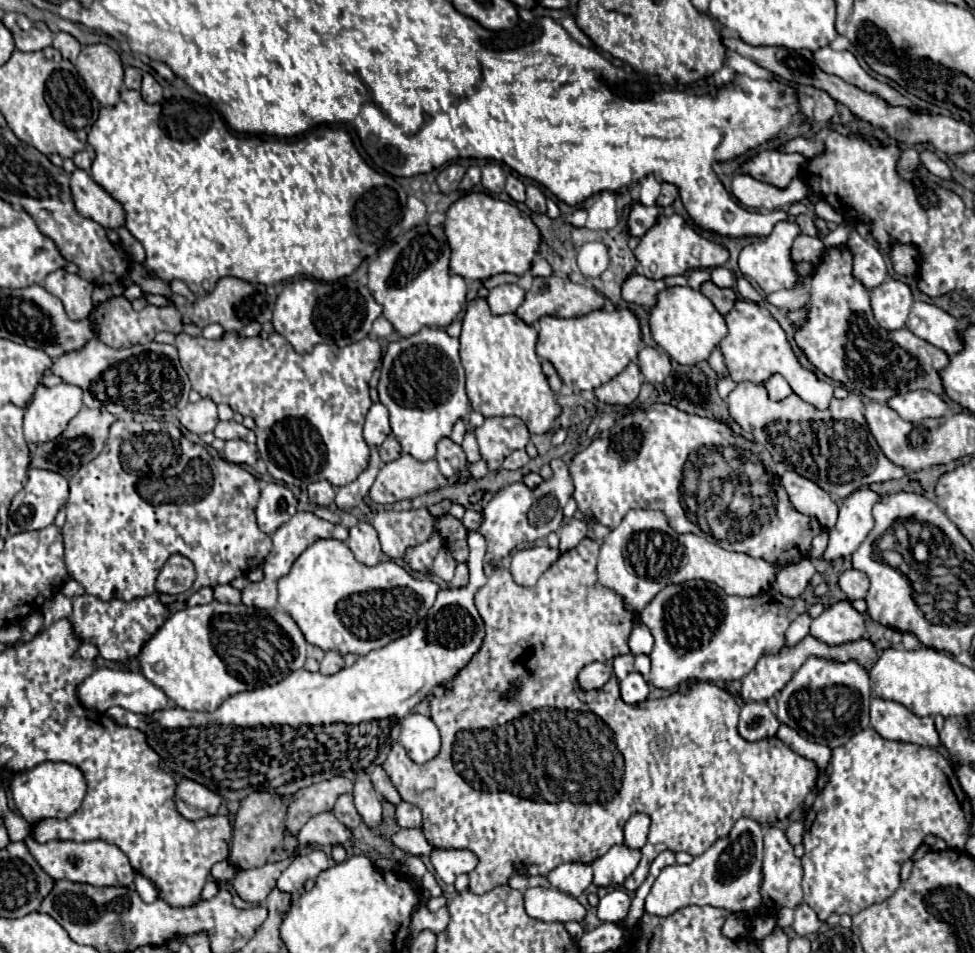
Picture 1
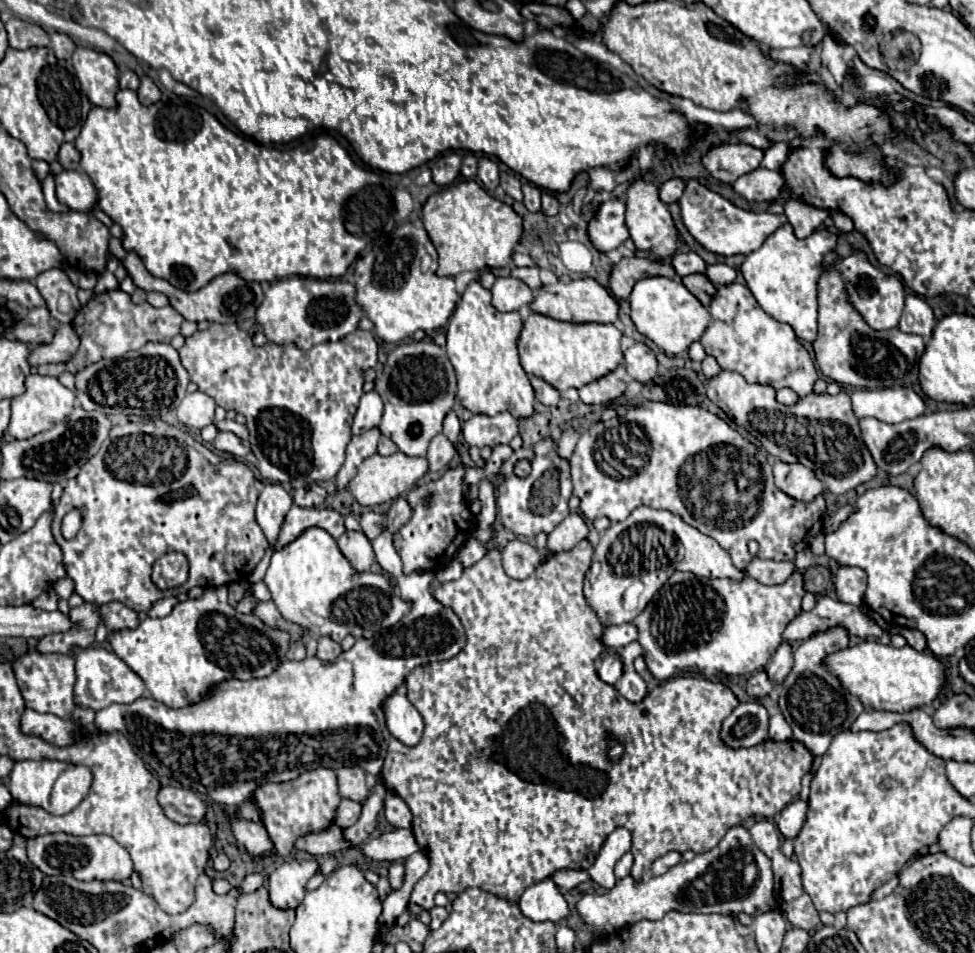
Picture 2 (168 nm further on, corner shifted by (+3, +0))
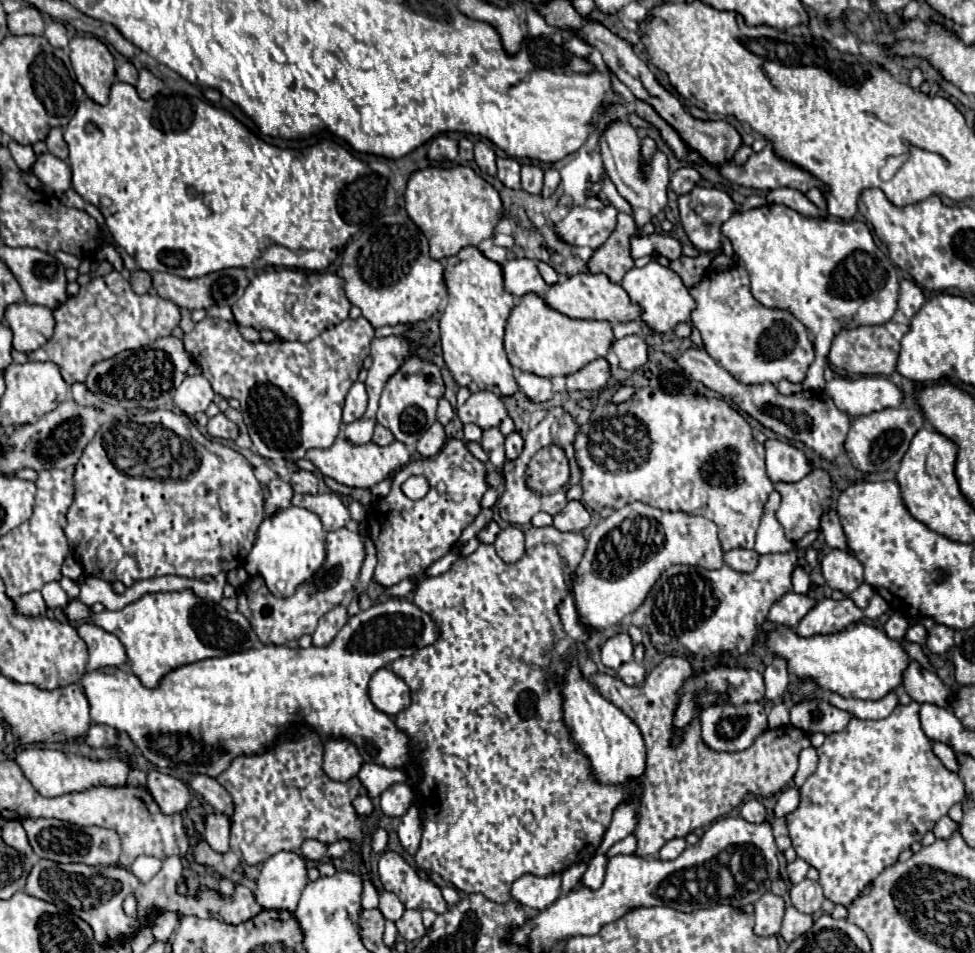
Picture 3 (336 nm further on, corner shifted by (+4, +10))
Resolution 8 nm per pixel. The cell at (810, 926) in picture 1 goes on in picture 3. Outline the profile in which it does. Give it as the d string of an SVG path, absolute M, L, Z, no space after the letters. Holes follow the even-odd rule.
M803 880L799 884L795 884L791 888L791 902L799 912L805 914L815 914L817 910L821 910L821 902L823 902L823 890L819 886L819 882L813 880Z

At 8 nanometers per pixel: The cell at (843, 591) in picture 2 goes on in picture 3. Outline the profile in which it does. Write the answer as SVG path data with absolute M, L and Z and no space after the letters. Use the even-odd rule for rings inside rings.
M831 550L823 558L821 568L831 590L851 594L855 588L863 584L863 566L847 550Z

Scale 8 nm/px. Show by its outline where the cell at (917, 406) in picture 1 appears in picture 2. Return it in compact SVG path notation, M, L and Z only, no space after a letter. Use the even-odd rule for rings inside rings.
M880 388L880 390L854 390L850 394L852 412L858 418L872 416L882 422L898 424L908 418L924 414L926 406L922 398L910 388Z

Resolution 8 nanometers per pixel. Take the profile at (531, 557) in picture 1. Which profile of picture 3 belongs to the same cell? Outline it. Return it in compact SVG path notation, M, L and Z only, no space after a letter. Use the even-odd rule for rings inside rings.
M509 526L497 534L497 540L493 546L495 546L497 554L503 558L503 562L513 564L525 552L525 536L517 526Z

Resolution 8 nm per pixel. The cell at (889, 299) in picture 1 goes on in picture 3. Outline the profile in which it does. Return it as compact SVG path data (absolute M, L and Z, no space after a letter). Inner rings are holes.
M765 204L761 208L733 214L731 220L723 224L721 232L731 240L739 260L743 260L751 278L751 294L755 296L755 300L767 308L779 308L791 312L815 336L813 342L815 362L811 364L807 378L803 380L805 390L825 388L823 370L827 366L827 352L833 336L841 328L859 326L859 324L871 324L871 326L885 324L893 318L897 310L897 296L899 296L897 268L889 260L889 256L883 254L881 248L875 244L871 230L867 228L865 222L805 218L783 204Z

